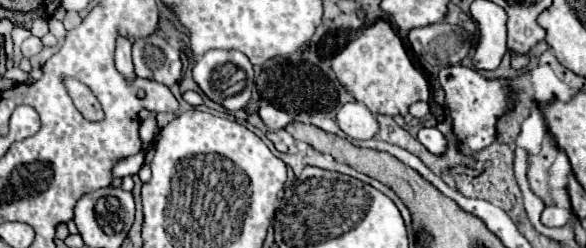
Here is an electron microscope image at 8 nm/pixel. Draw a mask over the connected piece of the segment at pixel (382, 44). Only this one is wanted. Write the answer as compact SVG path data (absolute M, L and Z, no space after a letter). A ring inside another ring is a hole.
M378 19L376 23L361 29L358 37L334 57L332 69L344 89L356 101L362 101L372 113L404 117L412 103L430 99L430 85L426 75L414 67L402 39L384 19Z

